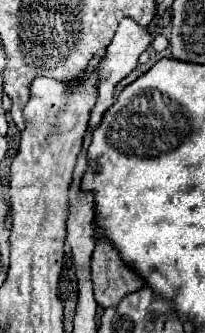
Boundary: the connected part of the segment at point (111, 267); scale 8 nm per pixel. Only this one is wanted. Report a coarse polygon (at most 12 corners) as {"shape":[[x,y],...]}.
{"shape":[[109,240],[95,244],[95,300],[109,308],[145,286]]}

